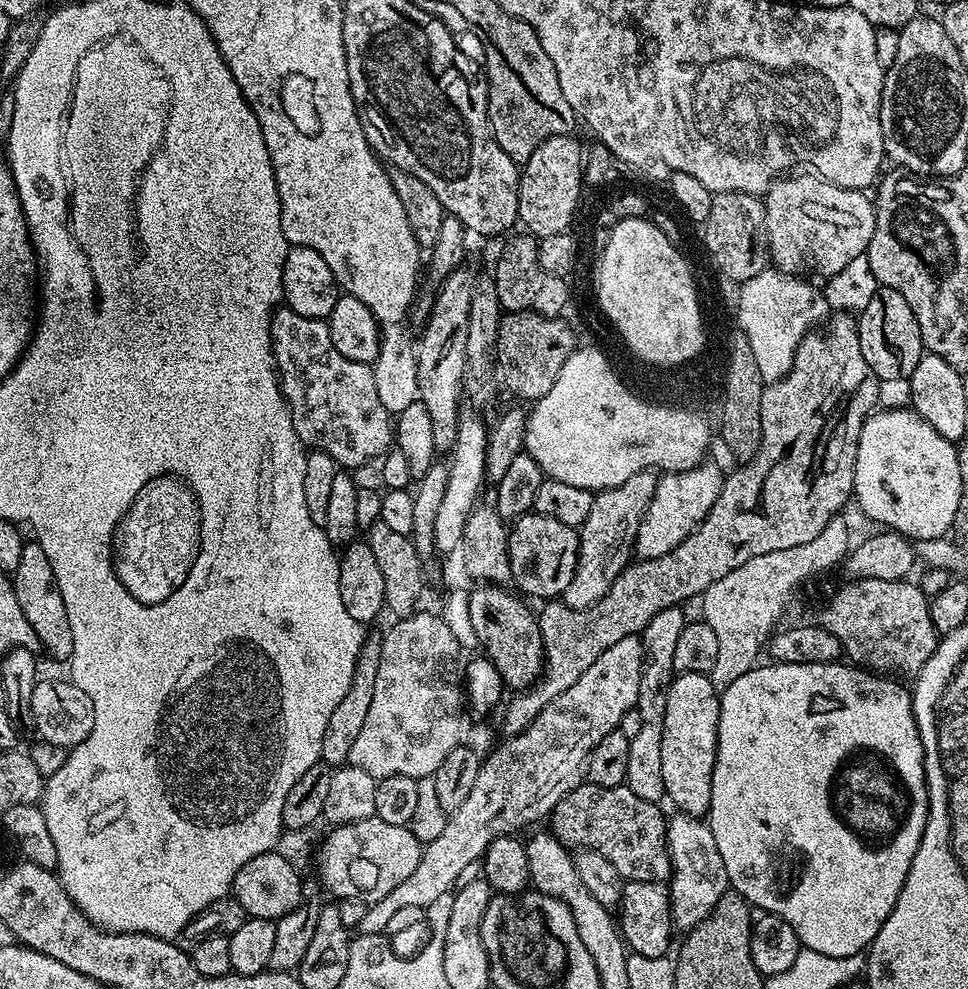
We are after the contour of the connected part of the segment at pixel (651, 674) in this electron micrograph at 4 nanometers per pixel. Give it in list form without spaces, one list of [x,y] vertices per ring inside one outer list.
[[[683,607],[667,608],[645,626],[644,631],[639,633],[640,645],[642,646],[642,670],[638,678],[638,698],[636,699],[635,711],[642,714],[642,726],[638,734],[628,741],[630,754],[626,758],[626,778],[624,784],[638,798],[642,798],[651,804],[660,804],[665,799],[666,793],[662,782],[662,722],[666,714],[666,698],[668,687],[677,677],[674,670],[674,650],[678,646],[678,637],[686,623]]]

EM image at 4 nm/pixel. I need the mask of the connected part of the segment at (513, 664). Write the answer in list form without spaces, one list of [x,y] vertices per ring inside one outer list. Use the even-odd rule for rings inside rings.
[[[481,583],[476,589],[468,592],[470,602],[470,622],[474,626],[477,645],[482,649],[483,655],[491,660],[492,665],[498,670],[501,680],[512,690],[527,690],[541,679],[544,671],[544,647],[542,646],[542,636],[540,634],[540,621],[535,611],[531,612],[525,601],[514,595],[511,591],[495,584]]]

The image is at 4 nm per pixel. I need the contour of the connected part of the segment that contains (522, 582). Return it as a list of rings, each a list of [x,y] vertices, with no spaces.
[[[535,514],[521,516],[524,517],[516,525],[511,525],[508,534],[508,561],[511,583],[516,584],[517,588],[515,591],[525,597],[537,596],[540,602],[563,597],[566,586],[570,586],[570,578],[574,578],[574,570],[580,557],[580,537],[577,529],[554,518]]]

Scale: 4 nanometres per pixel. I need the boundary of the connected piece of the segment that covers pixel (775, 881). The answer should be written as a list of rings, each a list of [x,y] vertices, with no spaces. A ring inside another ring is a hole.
[[[768,662],[768,665],[766,665],[766,666],[765,666],[765,668],[761,668],[761,666],[755,666],[755,667],[754,667],[754,668],[752,668],[752,669],[750,669],[750,670],[749,670],[749,672],[748,672],[748,673],[746,673],[746,674],[743,674],[743,675],[742,675],[742,677],[740,677],[740,678],[738,678],[738,679],[736,679],[736,680],[735,680],[735,682],[733,682],[733,684],[731,684],[731,685],[730,685],[730,687],[729,687],[729,688],[728,688],[728,689],[726,689],[726,690],[725,690],[725,691],[724,691],[724,692],[721,692],[721,693],[720,693],[720,717],[719,717],[719,718],[718,718],[718,746],[717,746],[717,747],[716,747],[716,761],[715,761],[715,762],[714,762],[714,774],[713,774],[713,775],[712,775],[712,793],[711,793],[711,794],[710,794],[710,806],[709,806],[709,807],[708,807],[708,815],[707,815],[707,817],[706,817],[706,823],[707,823],[707,825],[708,825],[708,827],[709,827],[709,828],[711,828],[711,829],[712,829],[712,833],[713,833],[713,834],[714,834],[714,842],[718,842],[718,854],[722,854],[722,866],[726,866],[726,874],[727,874],[727,875],[728,875],[728,883],[729,883],[729,885],[730,885],[730,888],[731,888],[731,891],[733,891],[733,892],[736,892],[736,893],[737,893],[737,894],[739,894],[739,896],[740,896],[740,897],[741,897],[741,898],[742,898],[742,899],[744,899],[744,900],[746,900],[746,901],[748,901],[748,903],[749,903],[749,905],[751,905],[751,907],[752,907],[752,908],[761,908],[761,909],[762,909],[762,910],[766,910],[766,911],[767,911],[767,912],[772,912],[772,913],[774,913],[774,915],[775,915],[775,916],[780,916],[780,917],[781,917],[781,918],[782,918],[782,919],[784,919],[784,921],[786,921],[786,922],[787,922],[787,924],[789,924],[789,926],[790,926],[790,927],[791,927],[791,928],[792,928],[792,929],[793,929],[793,930],[794,930],[794,934],[798,934],[798,938],[799,938],[799,939],[800,939],[800,943],[801,943],[801,945],[803,945],[803,947],[806,947],[806,948],[809,948],[809,949],[810,949],[810,950],[818,950],[818,954],[826,954],[826,955],[827,955],[827,956],[858,956],[858,955],[861,955],[861,953],[863,953],[863,952],[864,952],[864,951],[865,951],[865,949],[867,949],[867,948],[868,948],[868,947],[869,947],[869,945],[871,945],[871,942],[872,942],[872,939],[873,939],[873,938],[875,938],[875,937],[876,937],[876,935],[877,935],[877,934],[878,934],[878,930],[882,930],[882,922],[886,922],[886,918],[890,918],[890,910],[894,910],[894,902],[898,902],[898,894],[899,894],[899,893],[900,893],[900,891],[901,891],[901,890],[902,890],[902,886],[903,886],[903,885],[904,885],[904,883],[905,883],[905,882],[906,882],[906,878],[907,878],[907,877],[908,877],[908,871],[909,871],[909,870],[910,870],[910,869],[911,869],[911,868],[912,868],[912,863],[913,863],[913,862],[914,862],[914,854],[915,854],[915,853],[916,853],[916,851],[917,851],[917,850],[918,850],[918,846],[919,846],[919,845],[920,845],[920,843],[921,843],[921,842],[922,842],[922,834],[923,834],[923,833],[924,833],[924,831],[925,831],[925,830],[926,830],[926,822],[927,822],[927,821],[928,821],[928,786],[927,786],[927,784],[925,784],[925,782],[924,782],[924,747],[923,747],[923,746],[922,746],[922,742],[921,742],[921,741],[920,741],[920,735],[919,735],[919,734],[918,734],[918,726],[917,726],[917,725],[916,725],[916,719],[915,719],[915,718],[914,718],[914,710],[913,710],[913,709],[912,709],[912,693],[911,693],[911,691],[909,691],[909,689],[908,689],[908,688],[907,688],[907,687],[906,687],[906,688],[905,688],[905,689],[904,689],[904,688],[903,688],[903,686],[902,686],[902,685],[900,685],[900,684],[903,684],[903,683],[900,683],[900,682],[897,682],[897,681],[896,681],[896,680],[895,680],[895,679],[892,679],[892,678],[885,678],[885,677],[884,677],[884,676],[883,676],[883,675],[880,675],[880,674],[873,674],[873,673],[871,673],[871,672],[869,672],[869,671],[867,671],[867,670],[865,670],[865,669],[863,669],[863,668],[861,668],[861,667],[859,667],[859,666],[853,666],[853,665],[852,665],[852,664],[851,664],[851,663],[848,663],[848,662],[837,662],[837,663],[835,663],[835,664],[822,664],[822,665],[808,665],[808,664],[782,664],[782,663],[775,663],[775,662]]]

